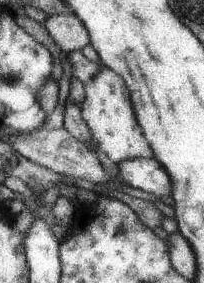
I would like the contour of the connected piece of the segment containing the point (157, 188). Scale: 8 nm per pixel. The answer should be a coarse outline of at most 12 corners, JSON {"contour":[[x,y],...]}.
{"contour":[[154,158],[118,165],[127,185],[158,199],[171,178]]}

